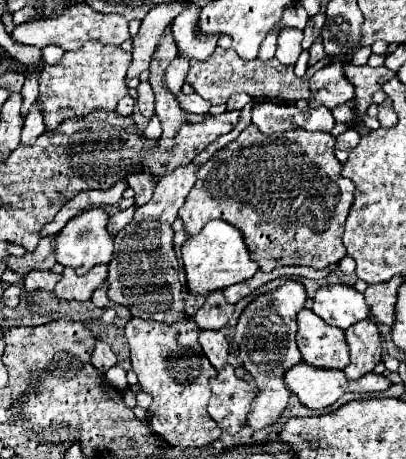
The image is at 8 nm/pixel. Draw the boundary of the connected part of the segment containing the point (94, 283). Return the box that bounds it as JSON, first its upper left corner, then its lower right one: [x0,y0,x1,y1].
[53,265,107,301]

